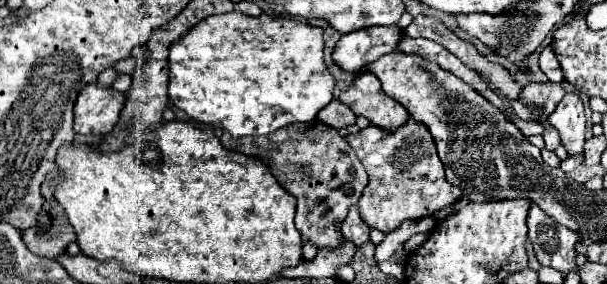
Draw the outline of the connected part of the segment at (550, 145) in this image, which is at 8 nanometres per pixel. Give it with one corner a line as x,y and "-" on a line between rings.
547,115
539,117
539,123
545,127
543,131
543,139
545,139
545,147
549,151
555,151
559,145
561,145
561,137
559,137
559,131
555,127
551,127
551,123
547,121

